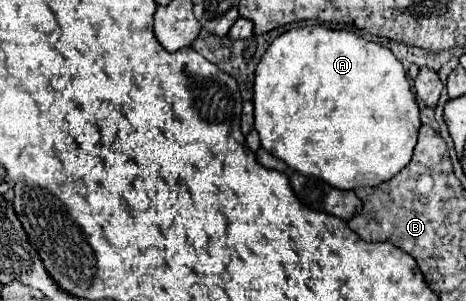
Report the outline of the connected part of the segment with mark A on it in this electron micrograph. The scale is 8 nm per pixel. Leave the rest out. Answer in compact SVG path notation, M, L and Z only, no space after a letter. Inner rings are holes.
M303 26L303 28L293 28L285 34L281 34L279 38L275 38L271 42L271 46L267 48L267 52L263 54L257 70L255 70L255 96L253 96L253 104L255 104L255 130L261 136L261 146L273 154L275 158L283 160L287 166L309 174L309 176L317 176L323 178L325 182L333 184L335 188L341 190L353 190L357 186L377 186L389 178L393 178L399 170L403 170L413 156L413 148L417 144L417 132L421 126L419 120L419 106L417 106L417 98L409 88L409 80L405 74L403 64L393 56L393 52L381 44L369 42L349 30L331 30L325 26Z

